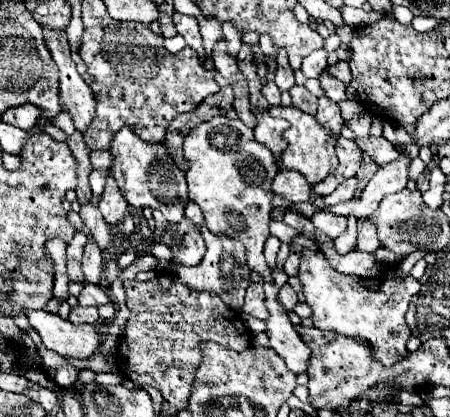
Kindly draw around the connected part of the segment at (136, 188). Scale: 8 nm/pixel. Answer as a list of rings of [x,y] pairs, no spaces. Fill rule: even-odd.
[[[122,127],[114,137],[112,137],[112,143],[110,143],[110,153],[112,153],[112,167],[110,167],[110,173],[116,181],[120,181],[120,187],[128,199],[128,203],[136,209],[144,209],[144,207],[150,207],[150,209],[158,209],[164,213],[164,217],[170,221],[170,223],[180,223],[180,219],[184,217],[184,205],[188,201],[188,189],[186,189],[186,177],[184,177],[184,171],[174,163],[174,159],[170,157],[170,153],[166,151],[164,143],[144,143],[140,139],[140,135],[136,135],[130,127]]]

